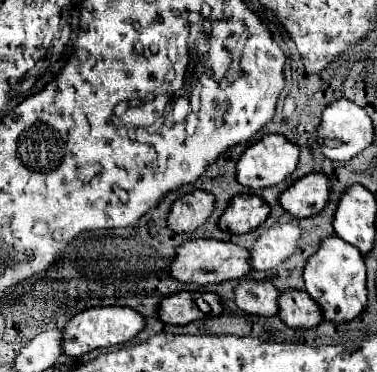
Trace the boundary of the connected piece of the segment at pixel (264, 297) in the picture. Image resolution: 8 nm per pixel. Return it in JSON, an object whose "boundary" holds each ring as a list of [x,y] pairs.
{"boundary":[[[243,281],[235,289],[235,303],[245,313],[273,317],[279,313],[279,291],[269,281]]]}

